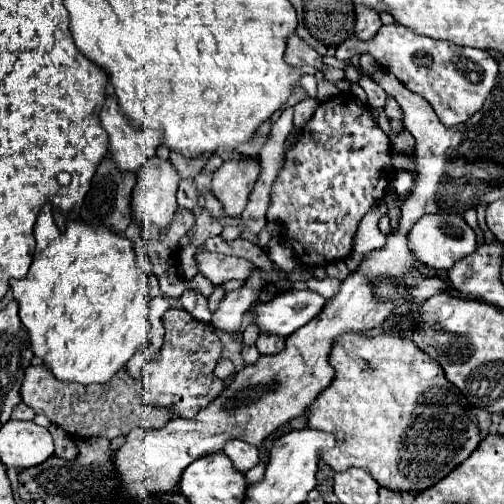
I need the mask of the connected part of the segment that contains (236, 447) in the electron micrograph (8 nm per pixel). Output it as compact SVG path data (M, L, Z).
M240 439L228 441L222 451L230 457L234 469L240 473L246 473L248 469L252 469L258 463L258 449L254 445L240 441Z

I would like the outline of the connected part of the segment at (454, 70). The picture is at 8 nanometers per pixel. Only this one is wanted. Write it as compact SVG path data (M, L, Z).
M400 23L382 25L374 39L346 39L336 47L335 57L345 61L362 53L372 55L382 67L386 67L386 71L396 75L406 89L422 95L434 107L438 119L442 119L446 127L460 125L480 111L498 77L498 63L490 57L490 53L446 41L434 41L410 31L410 27Z

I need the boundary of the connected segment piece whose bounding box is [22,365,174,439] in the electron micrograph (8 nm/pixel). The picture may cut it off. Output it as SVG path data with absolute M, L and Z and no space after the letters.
M30 365L24 375L22 383L22 401L32 407L38 415L46 415L54 425L62 427L66 433L88 439L88 437L104 437L114 439L128 435L136 427L164 427L174 415L168 409L158 409L144 401L146 387L142 387L142 381L134 379L122 371L110 383L104 385L78 385L78 383L62 383L54 379L52 371L46 365Z

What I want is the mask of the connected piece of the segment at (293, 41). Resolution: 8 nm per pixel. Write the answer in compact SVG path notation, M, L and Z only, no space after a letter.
M296 33L286 41L286 63L290 63L290 67L312 65L318 69L326 69L326 65L320 61L320 55L312 47L308 47Z

